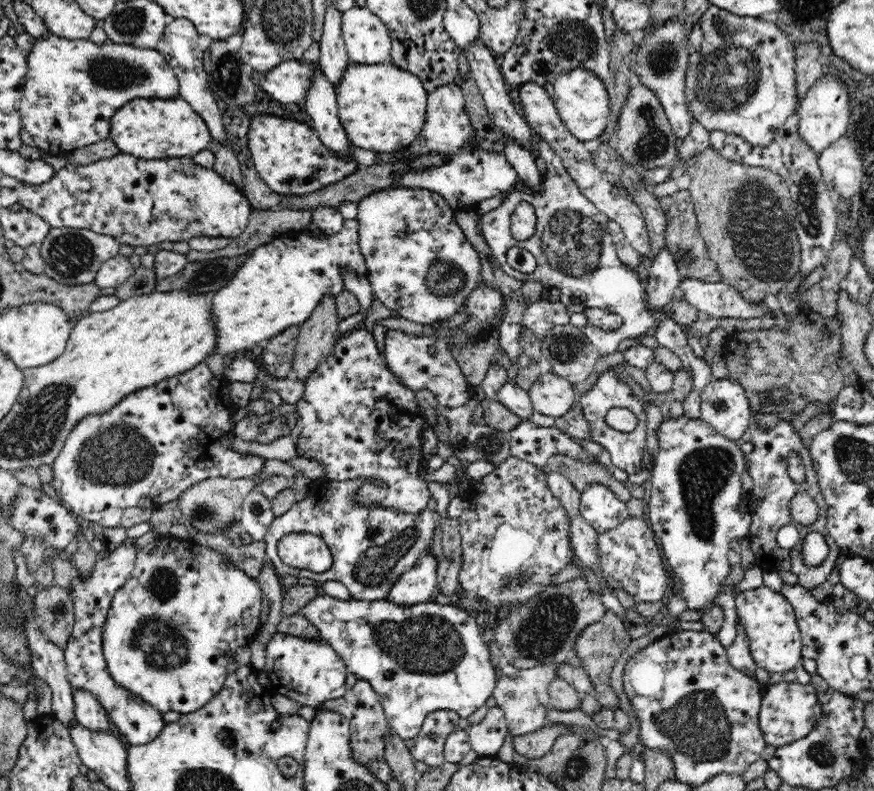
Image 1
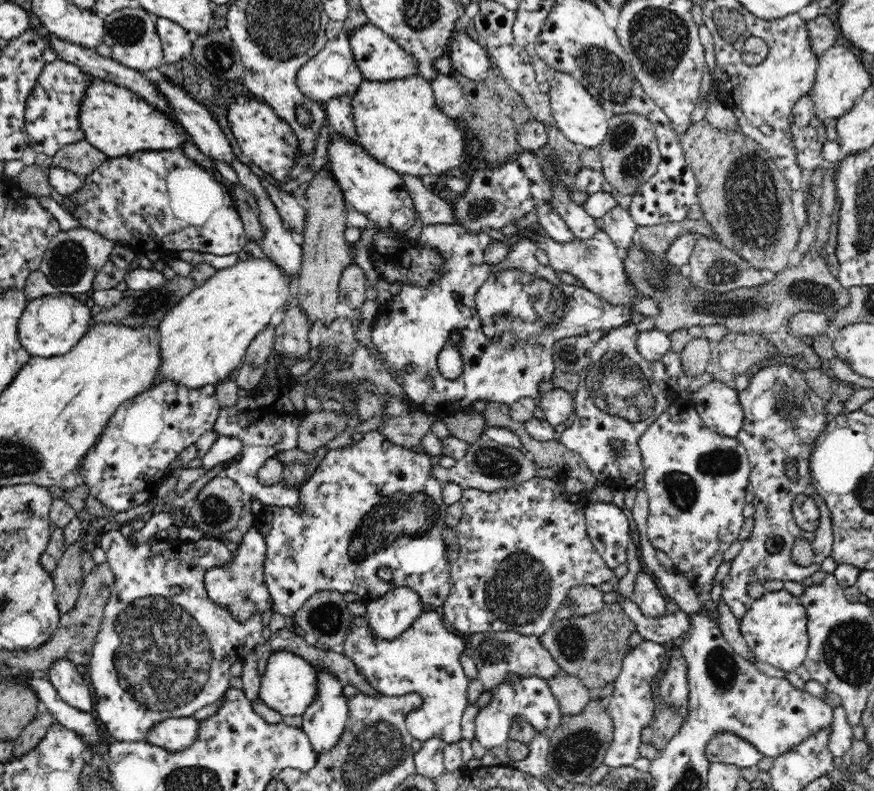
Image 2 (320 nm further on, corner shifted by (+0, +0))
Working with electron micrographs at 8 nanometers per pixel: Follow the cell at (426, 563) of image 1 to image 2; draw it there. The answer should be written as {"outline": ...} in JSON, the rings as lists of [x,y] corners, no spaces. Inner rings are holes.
{"outline":[[[393,588],[382,598],[366,602],[366,627],[376,639],[394,640],[420,616],[422,605],[416,591]]]}

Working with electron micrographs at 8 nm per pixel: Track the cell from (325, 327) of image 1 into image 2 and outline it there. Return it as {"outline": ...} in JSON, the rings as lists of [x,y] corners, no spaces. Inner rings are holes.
{"outline":[[[328,166],[316,170],[310,183],[310,187],[305,193],[310,207],[306,210],[306,218],[301,232],[303,243],[301,245],[301,271],[298,276],[298,305],[303,309],[310,323],[314,320],[322,320],[324,325],[328,325],[337,318],[339,280],[344,268],[351,264],[349,245],[344,236],[347,229],[346,216],[348,216],[349,206],[341,192],[342,188],[338,185]]]}

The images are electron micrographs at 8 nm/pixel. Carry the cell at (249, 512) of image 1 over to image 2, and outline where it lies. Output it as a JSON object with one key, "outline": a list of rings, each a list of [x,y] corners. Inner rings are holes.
{"outline":[[[250,528],[242,537],[238,548],[232,553],[232,560],[225,564],[214,566],[206,570],[204,575],[204,584],[206,594],[214,605],[224,607],[230,611],[230,615],[244,624],[254,615],[261,615],[266,610],[273,608],[272,597],[264,578],[264,561],[267,557],[266,543],[262,534],[256,528]]]}

